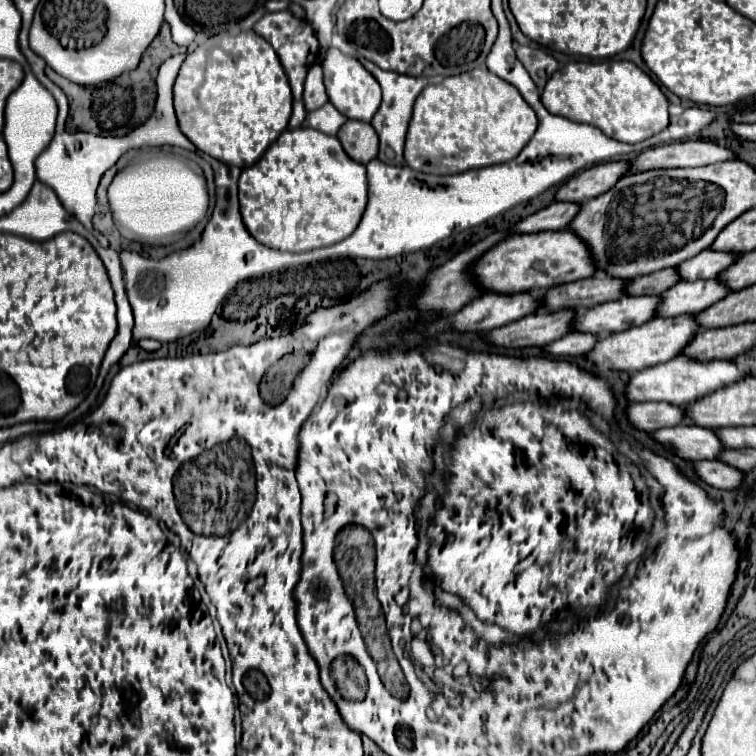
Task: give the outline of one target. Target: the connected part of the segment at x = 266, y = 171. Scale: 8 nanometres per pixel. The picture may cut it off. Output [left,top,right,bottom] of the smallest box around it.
[238,126,368,254]

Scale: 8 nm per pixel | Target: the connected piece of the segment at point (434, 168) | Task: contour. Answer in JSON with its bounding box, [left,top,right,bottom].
[404,70,538,174]

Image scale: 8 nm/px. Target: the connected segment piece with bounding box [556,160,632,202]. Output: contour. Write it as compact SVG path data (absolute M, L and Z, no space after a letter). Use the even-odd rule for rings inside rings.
M628 160L620 162L606 162L596 164L568 180L556 194L556 200L568 200L568 202L584 202L590 198L600 196L602 192L608 192L620 178L624 178L632 170L632 164Z

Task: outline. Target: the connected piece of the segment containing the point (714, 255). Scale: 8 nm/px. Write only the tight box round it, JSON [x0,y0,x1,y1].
[680,248,740,280]

